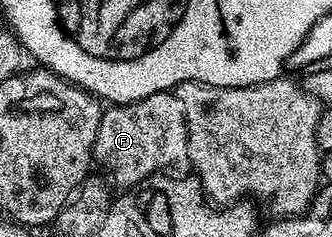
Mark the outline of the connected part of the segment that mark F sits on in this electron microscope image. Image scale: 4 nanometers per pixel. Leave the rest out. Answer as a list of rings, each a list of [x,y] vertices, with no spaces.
[[[165,92],[125,106],[109,105],[100,115],[92,153],[95,161],[108,169],[107,177],[124,186],[120,188],[135,188],[154,174],[171,171],[179,162],[187,163],[188,133],[182,104],[175,93]]]

